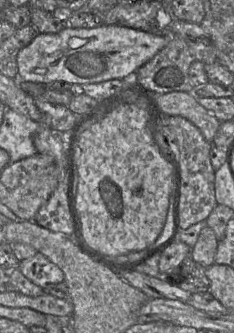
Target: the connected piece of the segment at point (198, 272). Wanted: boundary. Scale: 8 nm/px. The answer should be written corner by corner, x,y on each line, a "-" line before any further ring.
190,256
180,266
162,274
162,279
191,294
209,291
206,267
195,262

